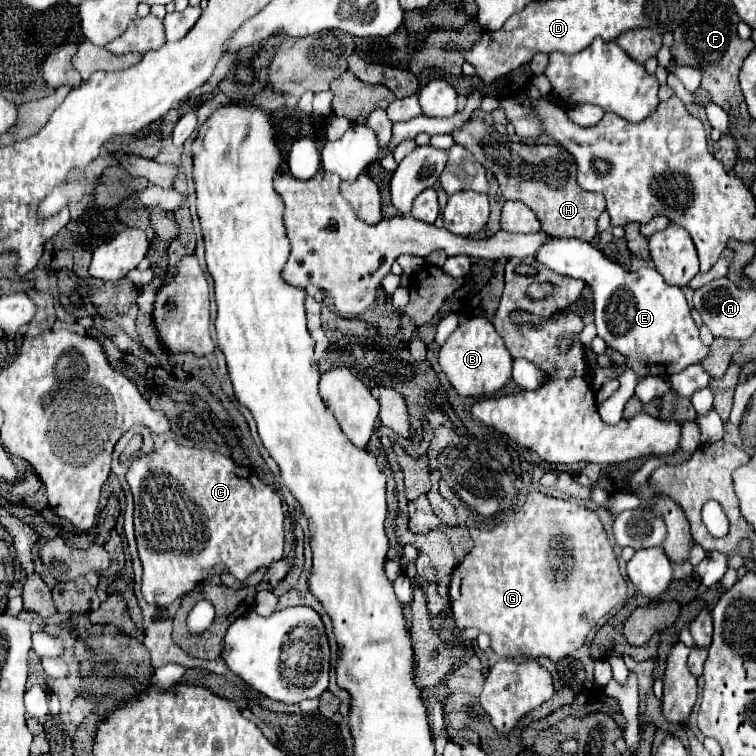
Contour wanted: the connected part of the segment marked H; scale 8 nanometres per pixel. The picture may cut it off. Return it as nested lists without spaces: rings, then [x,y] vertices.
[[[468,120],[452,136],[458,144],[466,146],[486,170],[496,176],[506,200],[520,200],[538,216],[544,232],[554,236],[576,236],[588,242],[596,238],[596,220],[606,210],[606,200],[602,194],[586,192],[578,186],[576,160],[564,146],[530,146],[508,142],[492,126],[486,126],[478,120]]]

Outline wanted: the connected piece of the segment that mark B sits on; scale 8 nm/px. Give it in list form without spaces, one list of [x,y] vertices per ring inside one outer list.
[[[476,316],[458,326],[456,332],[440,346],[440,366],[460,396],[492,396],[510,378],[512,356],[506,350],[500,334],[494,330],[492,322]]]

